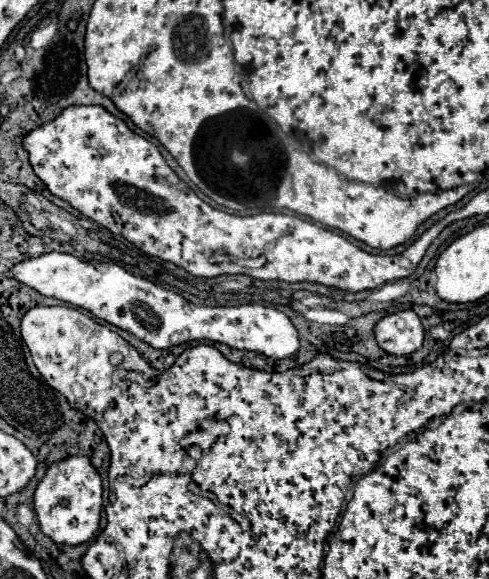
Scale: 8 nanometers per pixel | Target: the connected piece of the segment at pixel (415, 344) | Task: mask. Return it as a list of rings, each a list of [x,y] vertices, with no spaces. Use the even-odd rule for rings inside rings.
[[[412,309],[382,317],[376,327],[378,345],[392,355],[408,355],[422,347],[424,327]]]

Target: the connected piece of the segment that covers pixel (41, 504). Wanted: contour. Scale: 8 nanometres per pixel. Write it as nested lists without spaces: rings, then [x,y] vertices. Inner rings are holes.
[[[72,455],[52,463],[34,491],[34,511],[44,535],[56,543],[86,543],[100,525],[102,479],[86,455]]]

